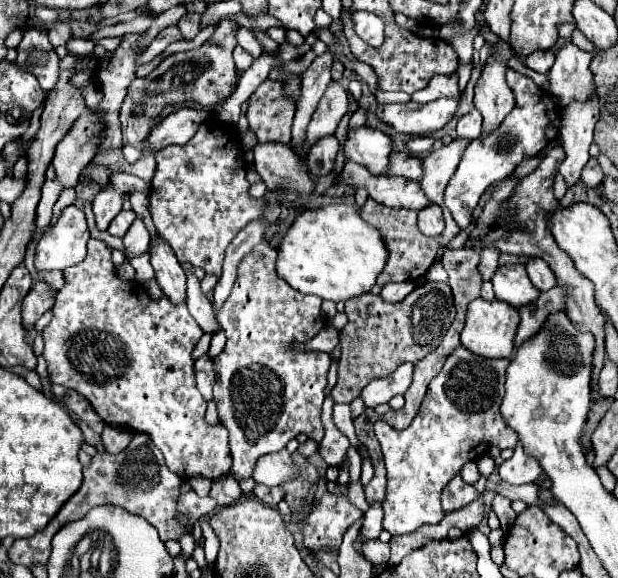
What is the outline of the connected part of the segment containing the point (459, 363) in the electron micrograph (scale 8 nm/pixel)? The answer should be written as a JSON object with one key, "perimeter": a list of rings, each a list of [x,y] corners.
{"perimeter":[[[458,345],[446,357],[442,371],[430,381],[428,393],[410,427],[396,431],[386,423],[376,423],[374,431],[388,469],[382,529],[390,535],[404,535],[426,523],[440,523],[446,515],[440,507],[442,489],[464,463],[488,451],[488,439],[490,447],[512,449],[516,445],[516,431],[504,423],[500,413],[508,365],[510,359],[480,357]]]}

